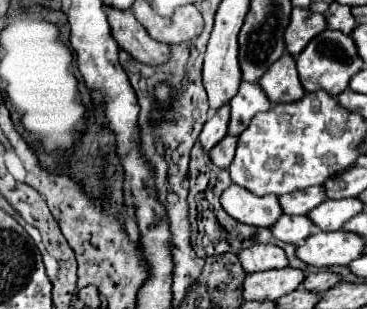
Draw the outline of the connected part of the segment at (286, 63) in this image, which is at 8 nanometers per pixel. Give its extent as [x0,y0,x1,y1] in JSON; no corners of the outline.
[257,54,305,104]

